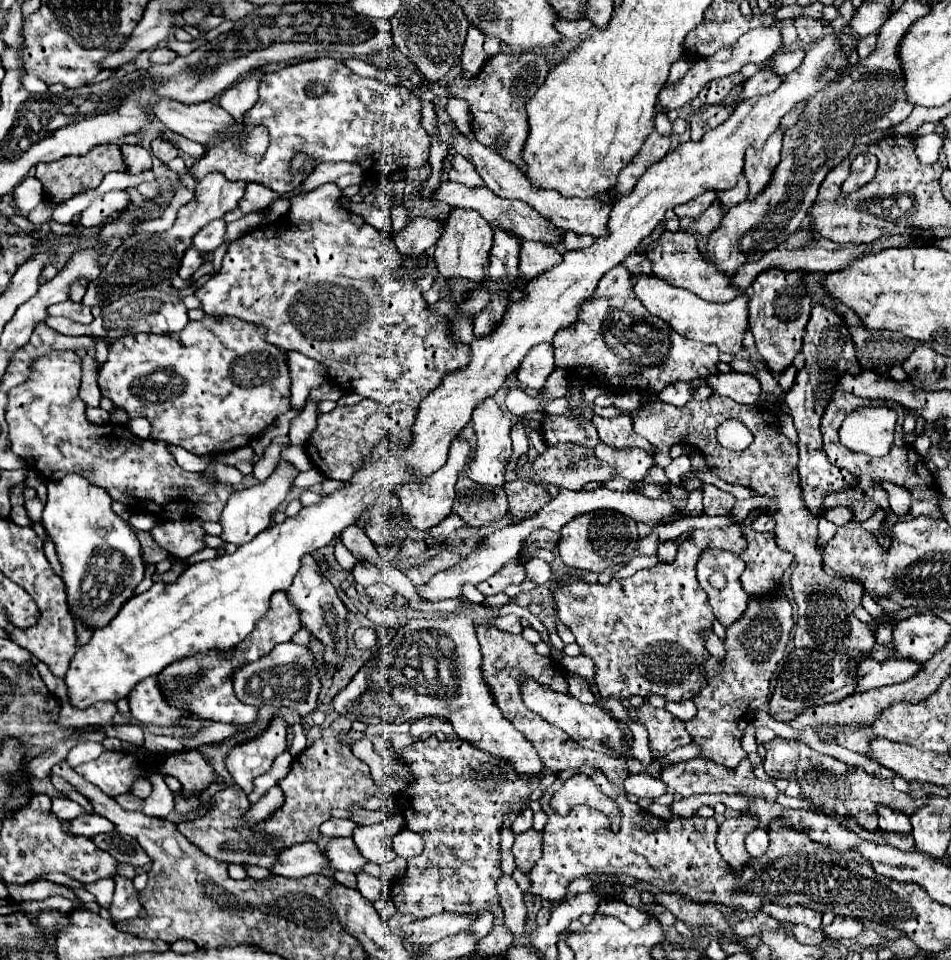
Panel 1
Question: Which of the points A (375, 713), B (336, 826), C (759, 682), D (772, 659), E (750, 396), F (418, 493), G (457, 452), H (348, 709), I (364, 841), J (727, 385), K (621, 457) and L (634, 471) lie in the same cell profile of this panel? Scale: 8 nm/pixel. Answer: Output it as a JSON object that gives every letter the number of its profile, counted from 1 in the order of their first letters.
{"A":1,"B":2,"C":3,"D":3,"E":4,"F":5,"G":5,"H":1,"I":6,"J":4,"K":7,"L":7}

